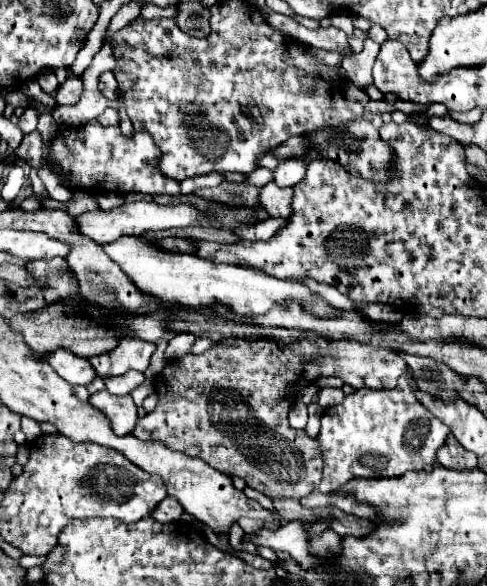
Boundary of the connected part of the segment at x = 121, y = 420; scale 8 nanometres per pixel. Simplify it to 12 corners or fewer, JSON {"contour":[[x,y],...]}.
{"contour":[[97,391],[89,403],[109,417],[117,435],[137,423],[137,407],[129,395]]}

